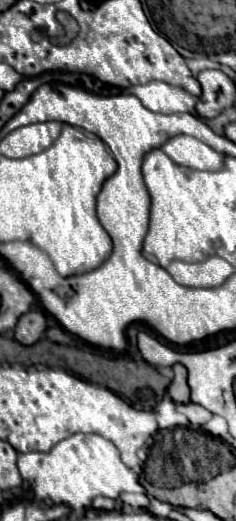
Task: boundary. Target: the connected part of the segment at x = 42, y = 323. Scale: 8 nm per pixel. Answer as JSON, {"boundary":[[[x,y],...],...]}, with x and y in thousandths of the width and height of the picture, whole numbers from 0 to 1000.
{"boundary":[[[136,593],[119,601],[102,601],[85,608],[85,616],[68,620],[68,655],[85,655],[93,662],[136,662],[153,658],[203,631],[203,612],[186,605],[186,597],[169,593]]]}

